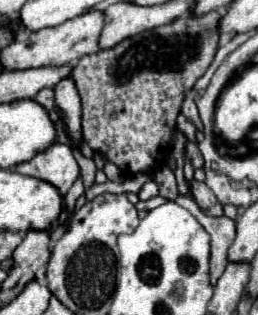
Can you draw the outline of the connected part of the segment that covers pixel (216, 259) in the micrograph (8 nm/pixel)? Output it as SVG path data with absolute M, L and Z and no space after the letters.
M178 195L176 203L180 203L180 207L184 207L184 209L188 209L210 235L210 283L216 285L216 281L224 273L224 267L228 265L228 259L226 259L228 247L232 245L234 235L236 235L234 221L224 215L208 217L190 195Z

